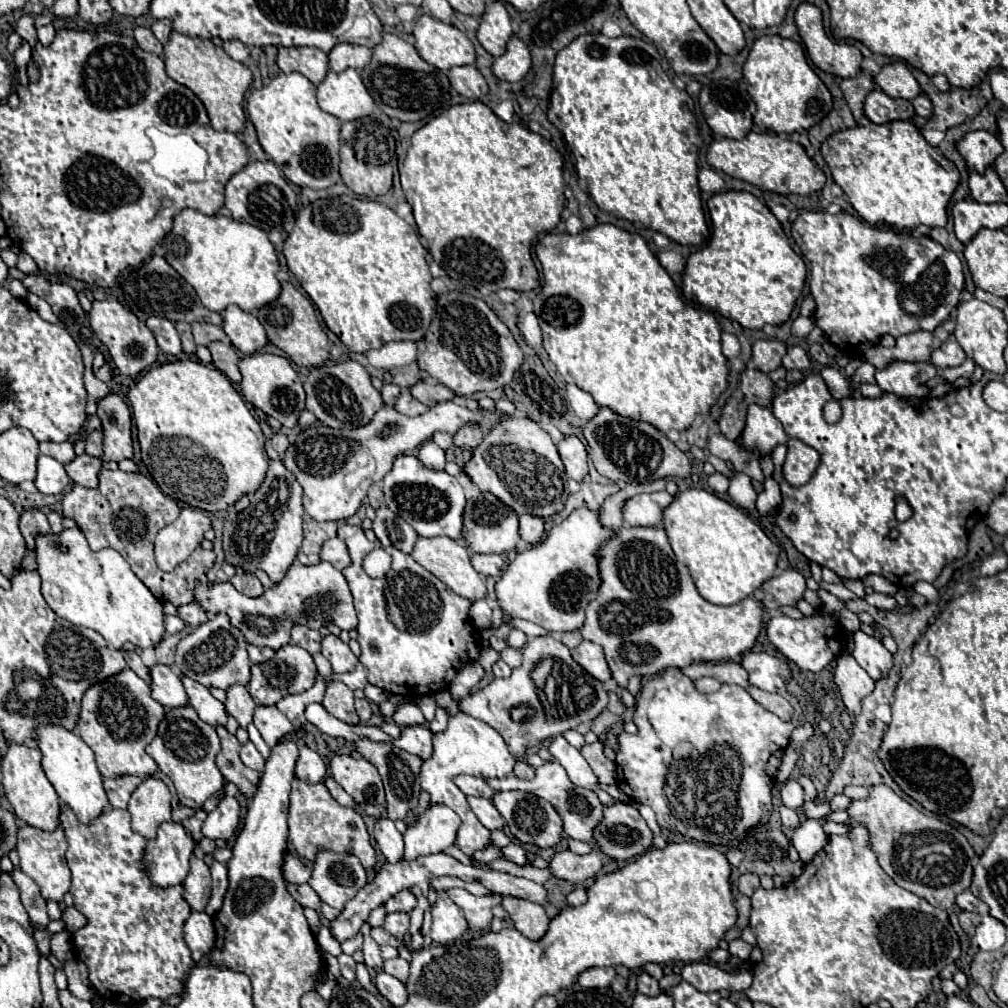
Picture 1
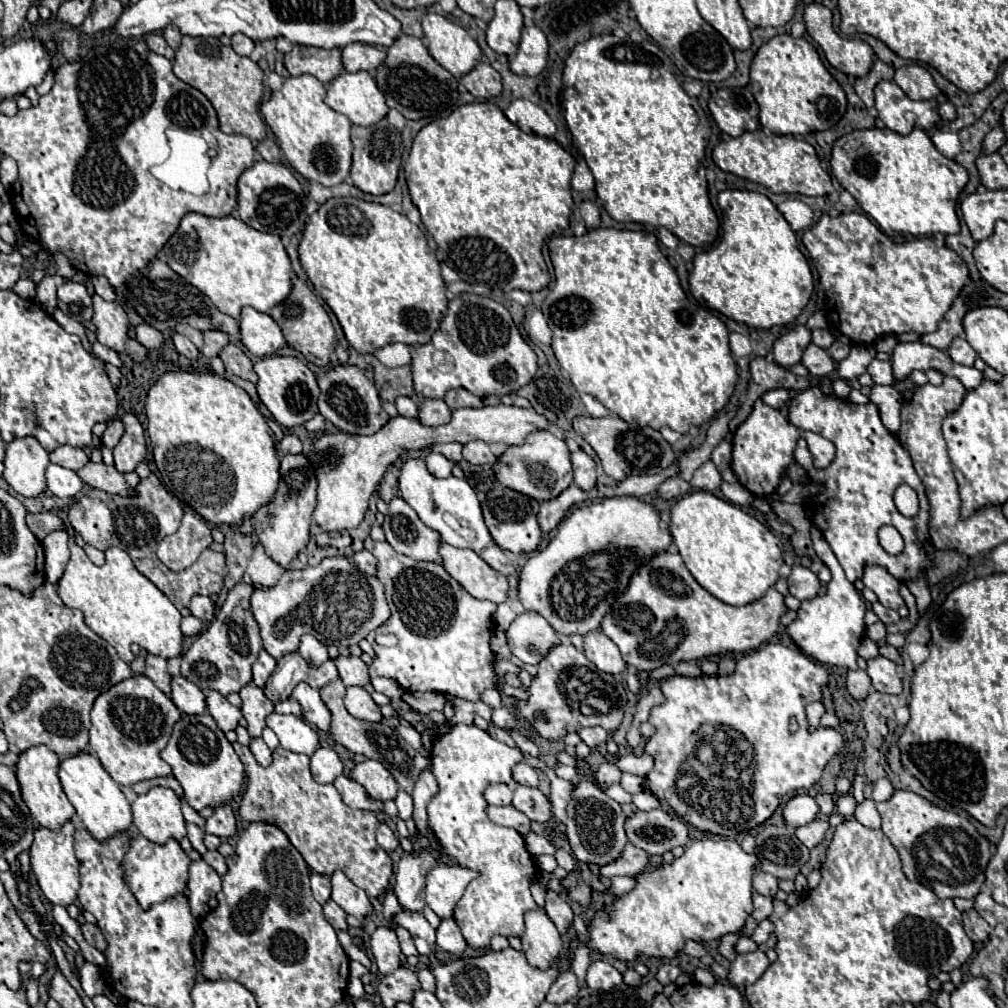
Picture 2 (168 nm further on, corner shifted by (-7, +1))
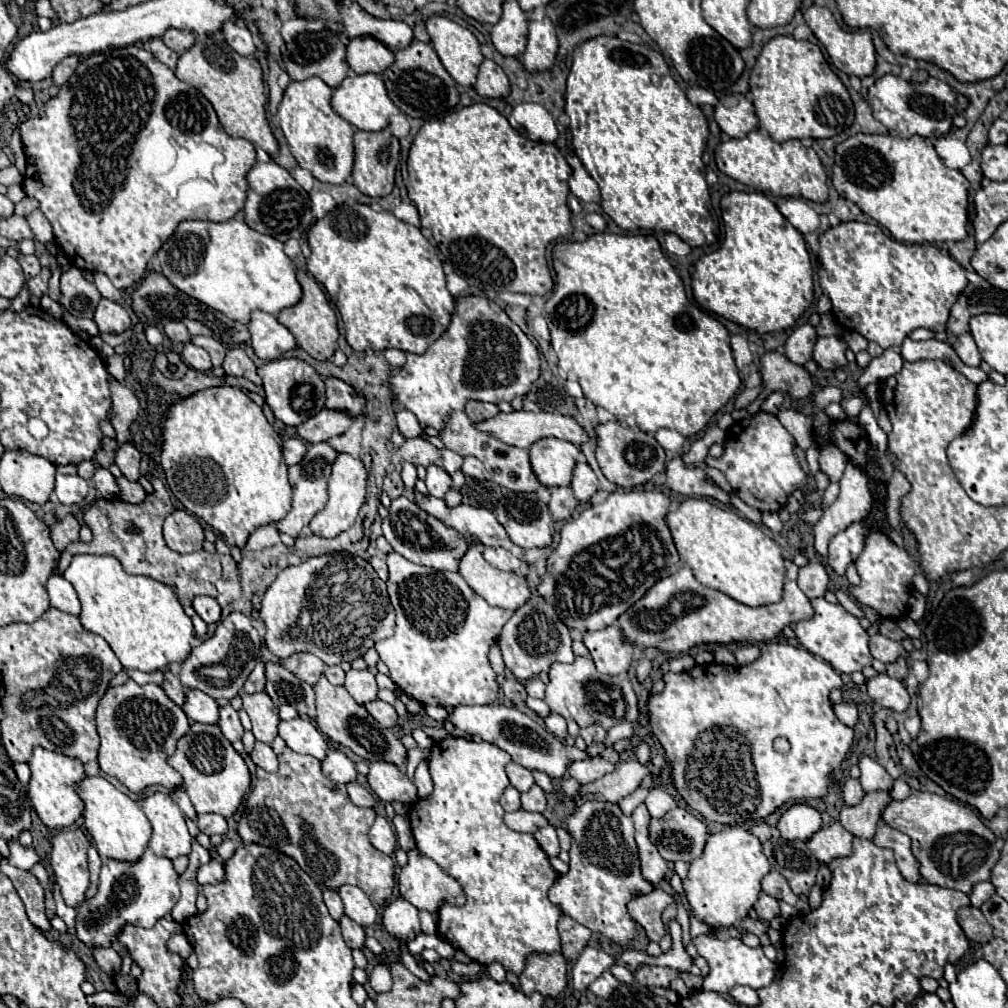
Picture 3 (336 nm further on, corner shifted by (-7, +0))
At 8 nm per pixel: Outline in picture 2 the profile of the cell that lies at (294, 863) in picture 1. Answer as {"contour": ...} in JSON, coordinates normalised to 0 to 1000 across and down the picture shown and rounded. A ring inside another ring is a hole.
{"contour":[[[308,866],[308,880],[312,886],[312,892],[321,898],[321,894],[327,890],[327,872],[317,866]]]}

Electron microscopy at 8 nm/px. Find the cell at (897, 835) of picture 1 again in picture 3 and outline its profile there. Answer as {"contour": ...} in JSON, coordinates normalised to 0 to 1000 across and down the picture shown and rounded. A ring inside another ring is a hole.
{"contour":[[[909,786],[895,796],[885,796],[877,804],[875,813],[905,831],[907,849],[921,877],[960,887],[968,875],[982,873],[982,865],[992,851],[992,843],[986,837],[988,829],[972,813],[968,804],[925,786]]]}

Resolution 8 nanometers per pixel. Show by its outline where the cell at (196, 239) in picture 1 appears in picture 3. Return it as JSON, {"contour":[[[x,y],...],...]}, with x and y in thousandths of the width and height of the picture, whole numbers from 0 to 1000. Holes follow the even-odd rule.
{"contour":[[[232,216],[224,220],[181,220],[161,242],[155,256],[173,286],[240,321],[246,321],[250,308],[276,313],[300,296],[300,286],[294,278],[292,262],[282,252],[282,242]]]}

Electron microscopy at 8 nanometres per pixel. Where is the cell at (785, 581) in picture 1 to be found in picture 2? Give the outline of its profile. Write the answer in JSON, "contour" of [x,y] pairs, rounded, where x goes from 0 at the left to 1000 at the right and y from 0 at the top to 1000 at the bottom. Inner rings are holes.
{"contour":[[[788,561],[786,568],[782,572],[782,584],[790,594],[798,596],[798,594],[810,592],[812,584],[813,584],[813,576],[804,564],[800,564],[796,561]]]}

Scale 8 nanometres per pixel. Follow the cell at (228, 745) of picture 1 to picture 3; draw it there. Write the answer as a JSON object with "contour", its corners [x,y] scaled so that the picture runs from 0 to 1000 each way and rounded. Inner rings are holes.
{"contour":[[[284,742],[276,756],[278,762],[272,768],[254,762],[254,776],[236,815],[240,835],[260,837],[292,851],[319,883],[333,883],[341,877],[355,879],[379,903],[389,891],[391,855],[365,833],[365,823],[373,810],[371,804],[351,800],[343,780],[335,780],[319,768],[317,754]]]}

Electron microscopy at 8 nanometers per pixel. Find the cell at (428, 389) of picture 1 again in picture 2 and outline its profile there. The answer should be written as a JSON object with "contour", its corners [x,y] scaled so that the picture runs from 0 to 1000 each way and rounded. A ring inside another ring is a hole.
{"contour":[[[446,386],[440,392],[440,398],[446,406],[456,406],[456,404],[478,404],[478,398],[474,394],[470,394],[466,388],[462,386]]]}

